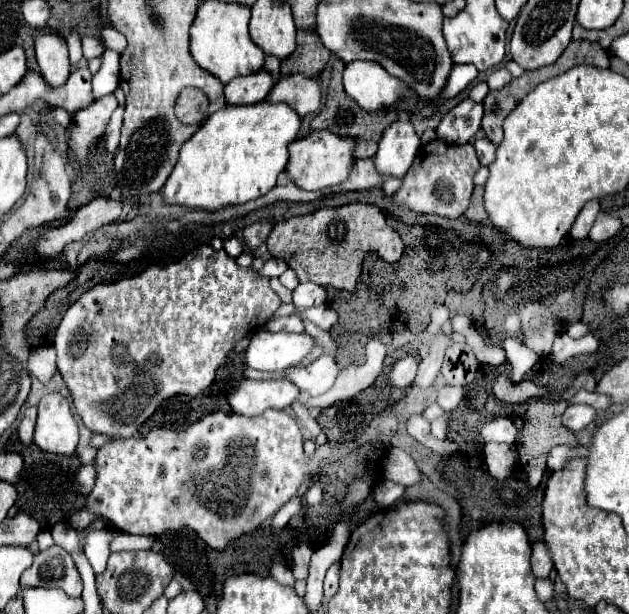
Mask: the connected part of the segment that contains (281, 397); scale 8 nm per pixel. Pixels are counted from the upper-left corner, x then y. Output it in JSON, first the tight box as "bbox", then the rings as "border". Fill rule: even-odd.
{"bbox":[229,379,299,415],"border":[[[243,379],[229,395],[229,405],[239,415],[261,415],[265,409],[287,409],[291,407],[299,397],[299,387],[295,387],[291,381],[253,381]]]}

